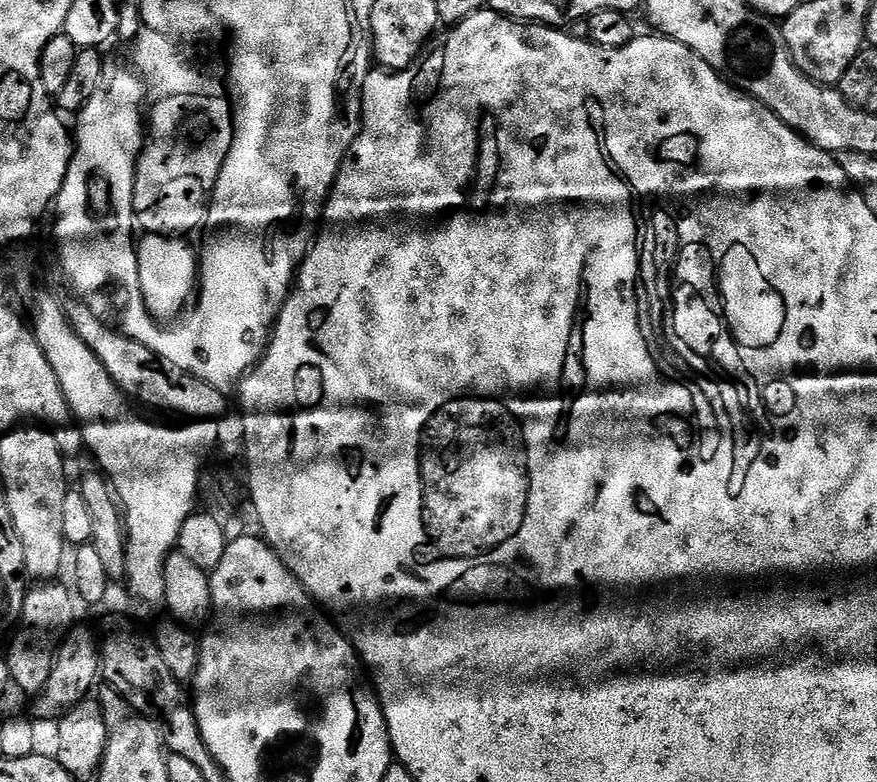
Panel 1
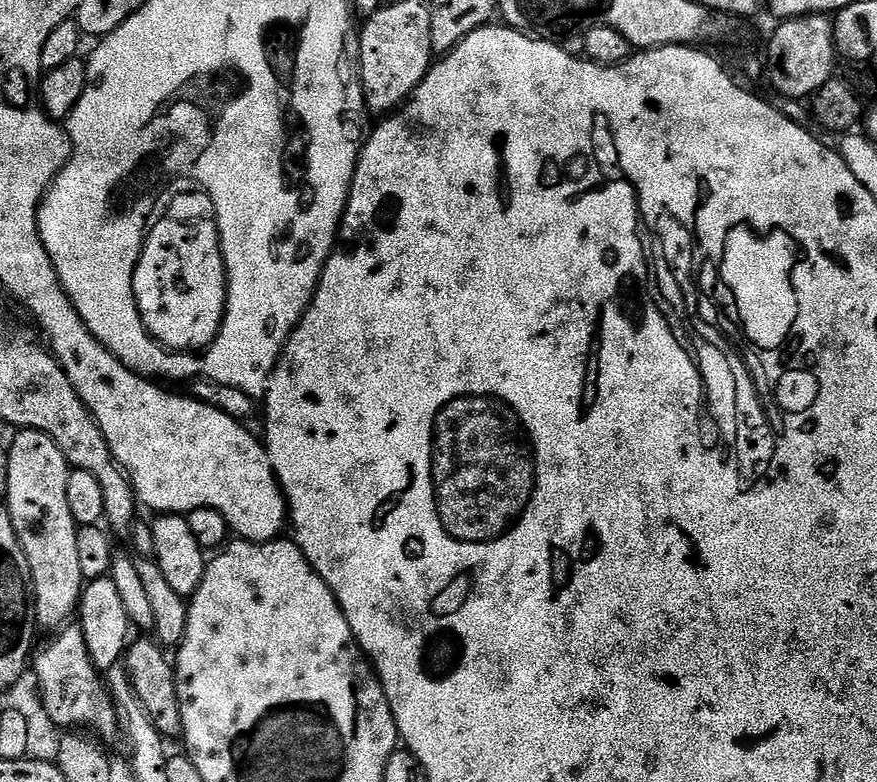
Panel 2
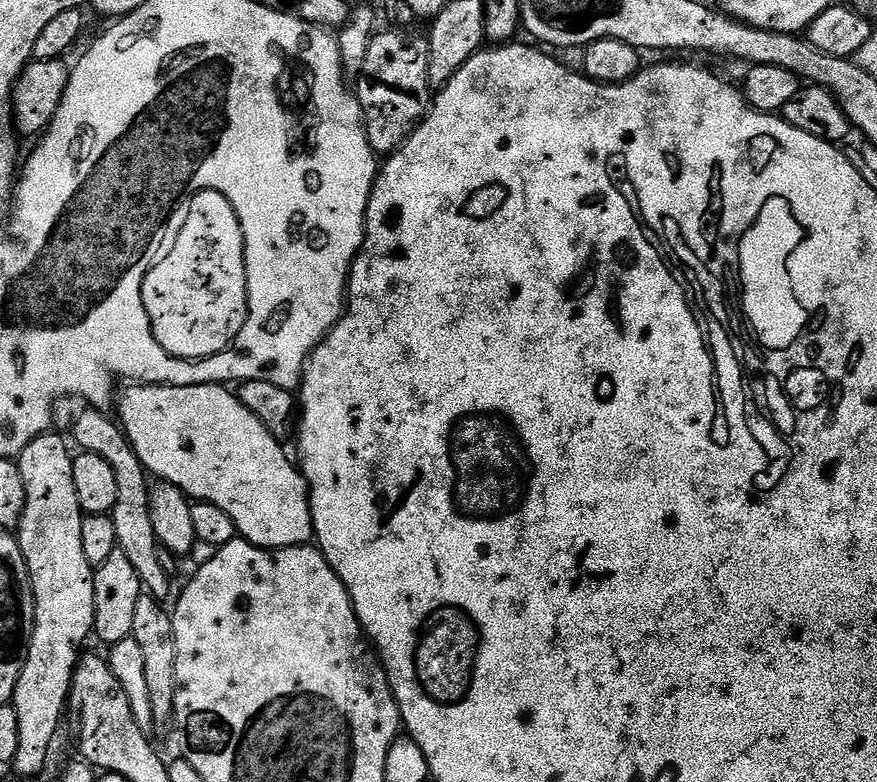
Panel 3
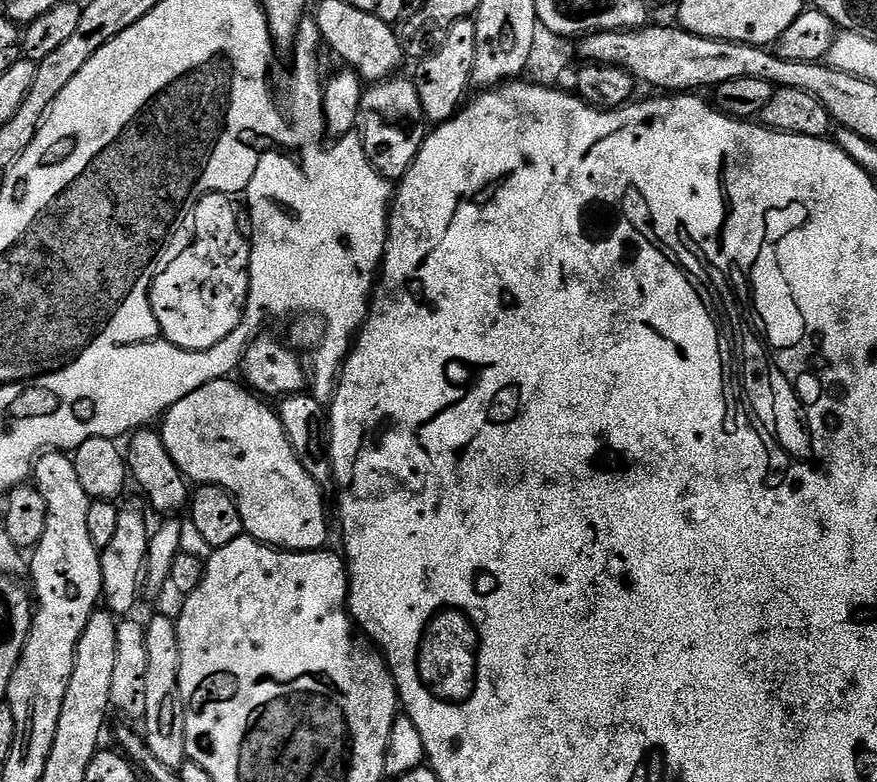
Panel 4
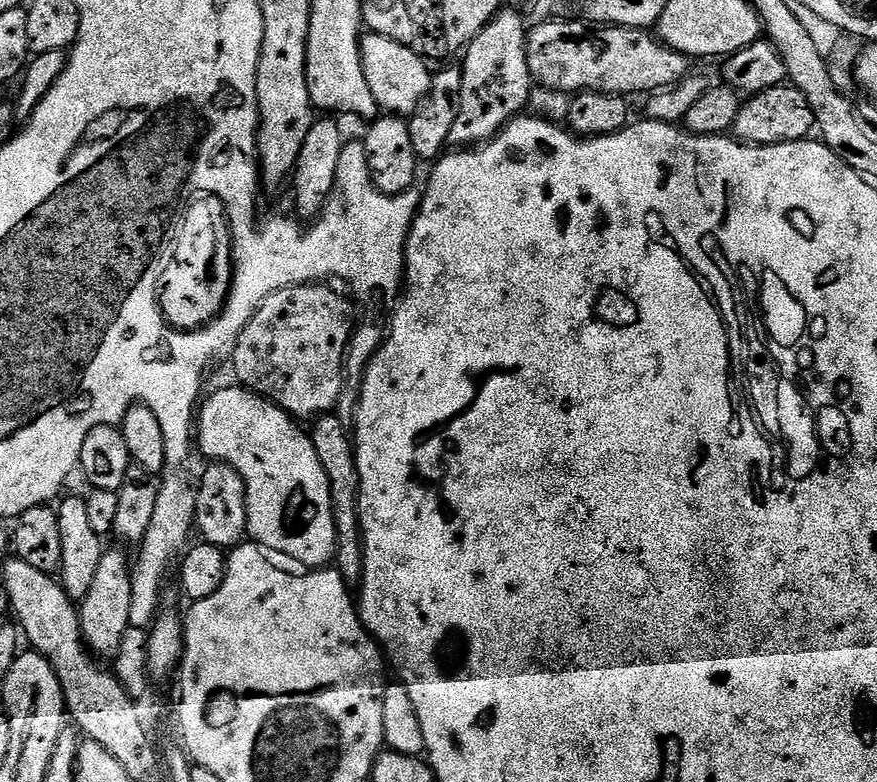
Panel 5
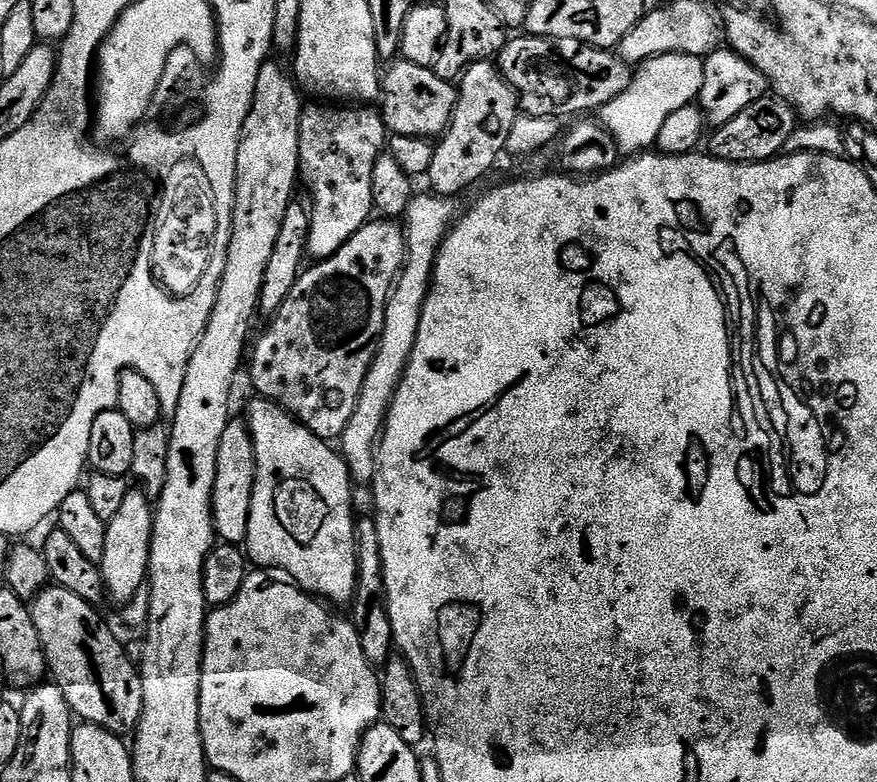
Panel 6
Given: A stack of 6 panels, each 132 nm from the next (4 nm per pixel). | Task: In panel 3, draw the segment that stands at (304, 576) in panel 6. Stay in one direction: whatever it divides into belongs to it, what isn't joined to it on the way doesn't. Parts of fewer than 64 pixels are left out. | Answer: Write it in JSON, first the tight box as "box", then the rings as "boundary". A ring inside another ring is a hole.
{"box":[118,382,313,548],"boundary":[[[139,382],[133,384],[133,388],[126,389],[121,396],[119,393],[120,416],[118,415],[118,423],[123,428],[128,441],[131,442],[134,454],[138,454],[138,458],[149,477],[165,484],[172,484],[176,488],[181,488],[193,501],[205,500],[222,510],[226,510],[226,514],[230,514],[230,518],[234,518],[234,526],[237,533],[243,539],[249,540],[251,544],[257,544],[259,548],[299,548],[307,545],[313,539],[308,483],[304,480],[303,472],[294,463],[293,457],[291,460],[284,453],[284,448],[280,445],[283,443],[281,443],[278,437],[266,426],[262,426],[262,422],[258,422],[258,418],[254,418],[254,414],[250,414],[250,410],[246,410],[246,406],[242,406],[239,395],[233,389],[231,392],[231,387],[222,384],[195,384],[194,386],[141,384]]]}

